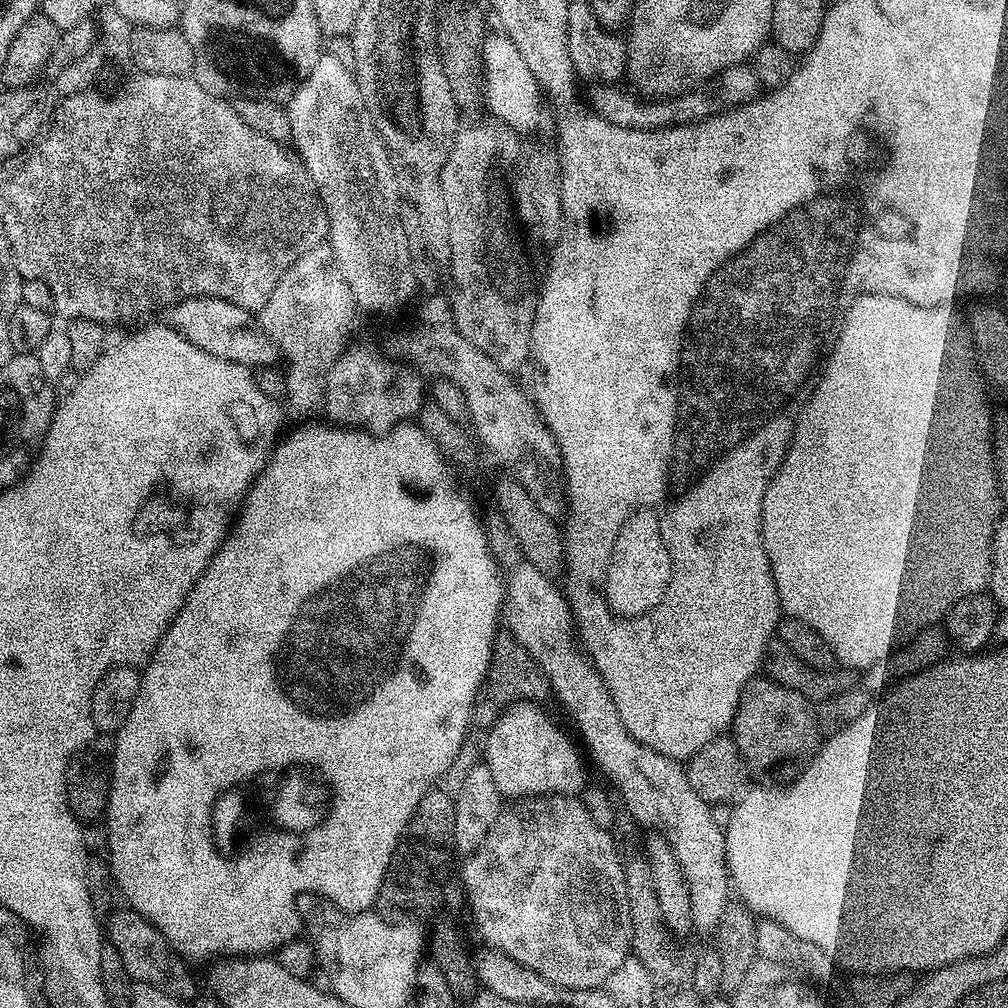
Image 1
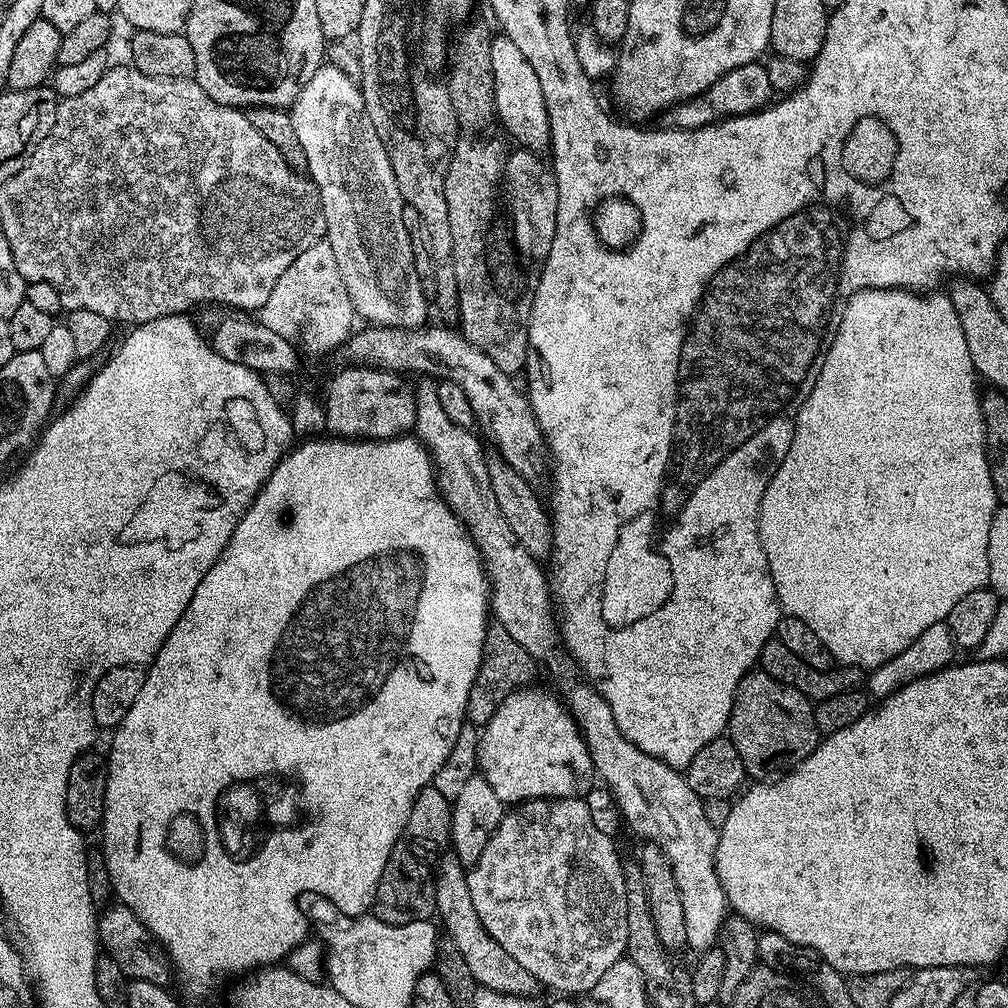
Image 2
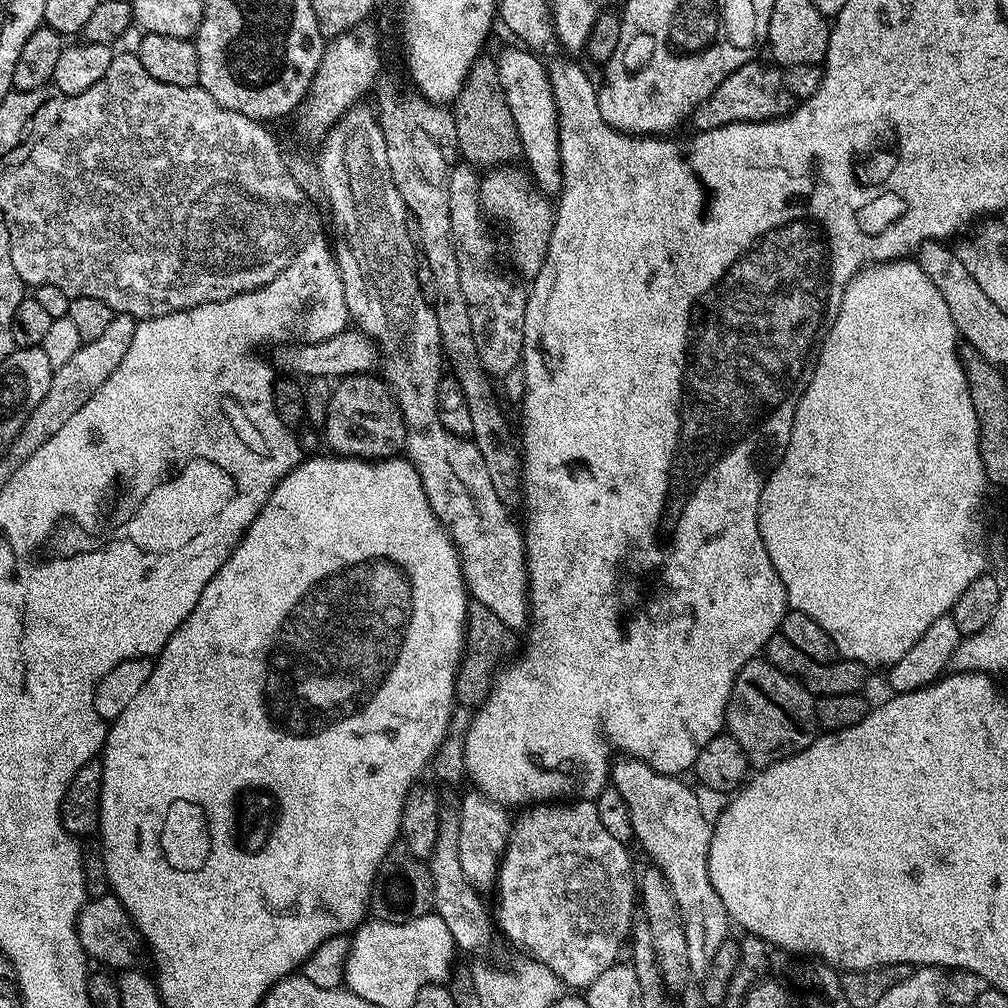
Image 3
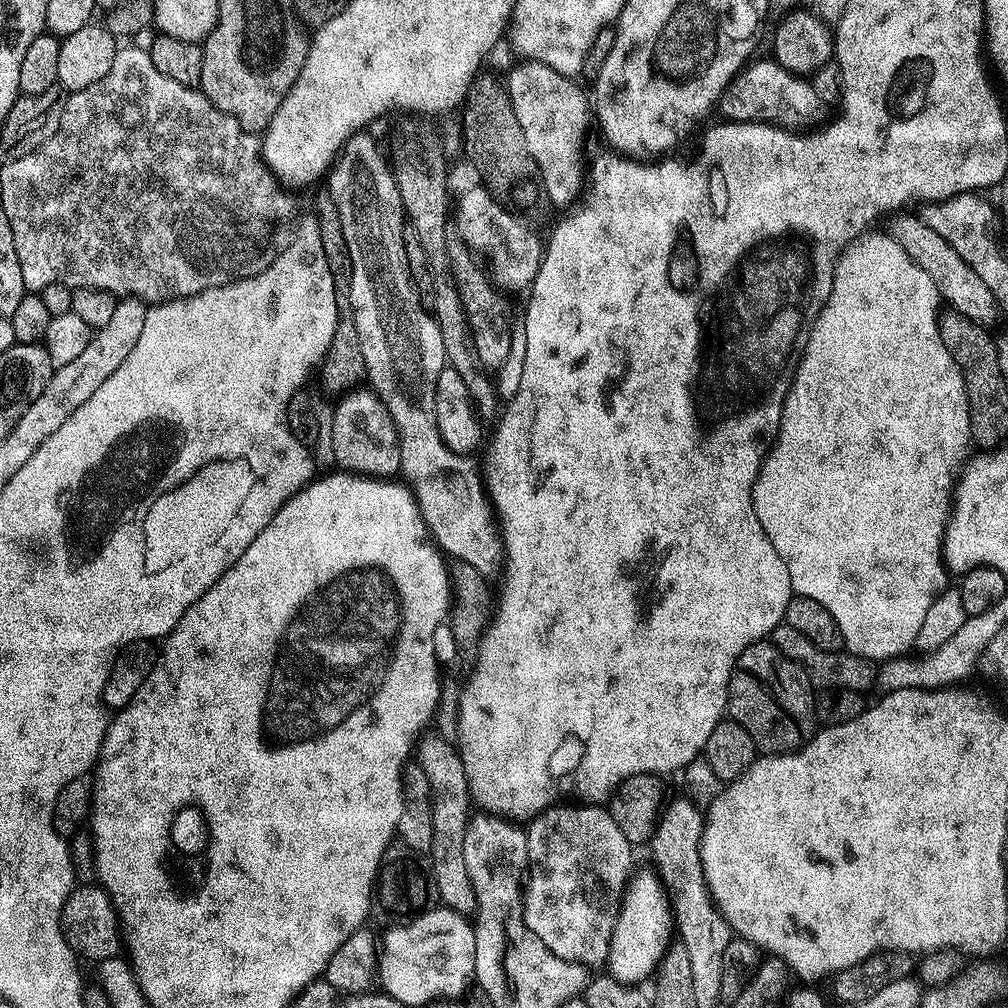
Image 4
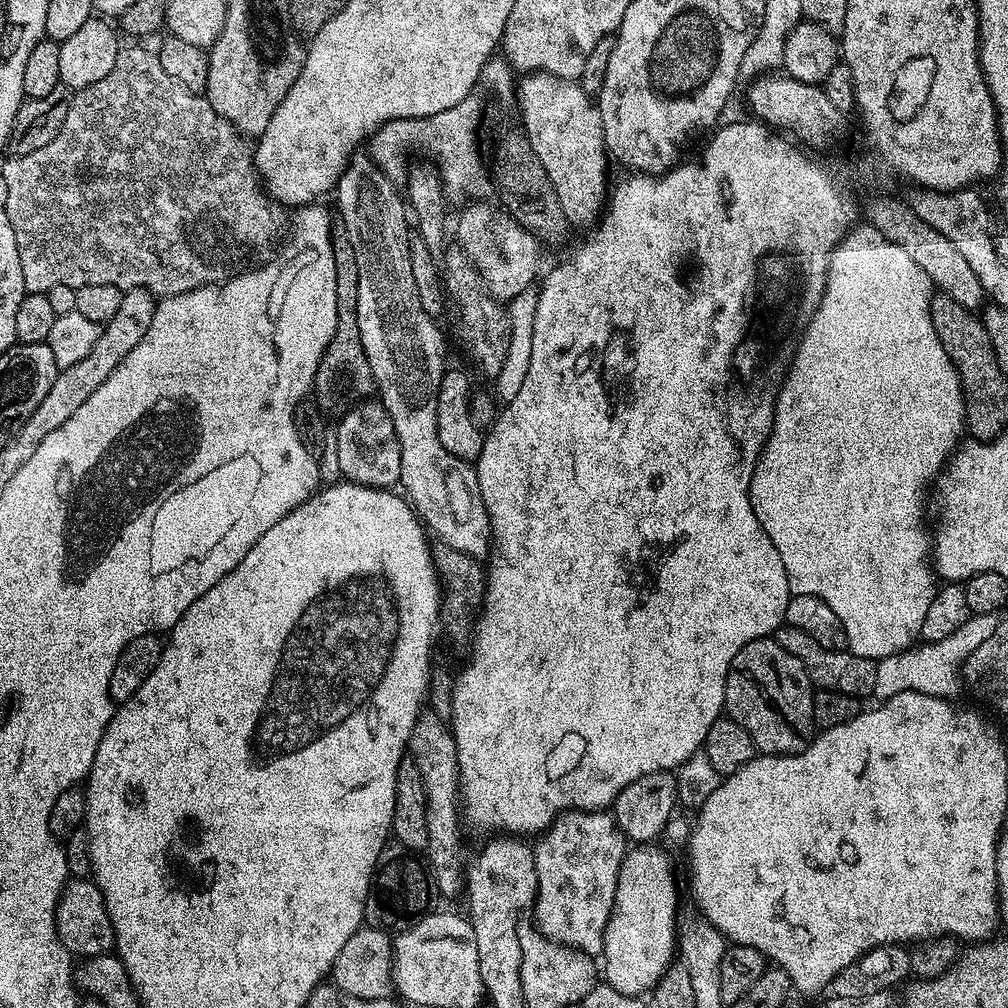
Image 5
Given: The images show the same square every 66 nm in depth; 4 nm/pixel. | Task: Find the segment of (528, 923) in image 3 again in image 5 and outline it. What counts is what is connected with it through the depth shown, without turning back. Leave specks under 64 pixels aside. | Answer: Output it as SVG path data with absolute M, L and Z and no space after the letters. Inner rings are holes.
M607 811L563 813L553 820L534 844L536 861L536 903L534 923L543 936L566 948L574 948L596 958L603 953L606 926L612 917L614 898L618 890L618 874L626 855L626 837L616 826L615 815Z

